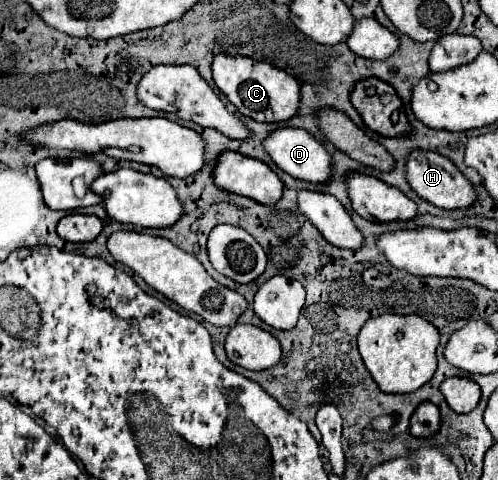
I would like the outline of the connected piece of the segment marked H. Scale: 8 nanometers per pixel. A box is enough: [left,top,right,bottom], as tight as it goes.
[404,151,476,209]

